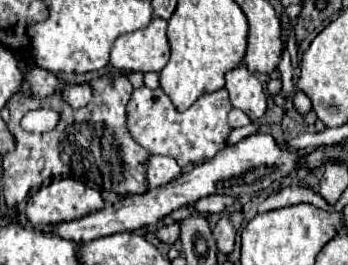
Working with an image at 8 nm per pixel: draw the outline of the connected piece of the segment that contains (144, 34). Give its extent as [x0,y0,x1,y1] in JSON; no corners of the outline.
[110,18,170,74]

